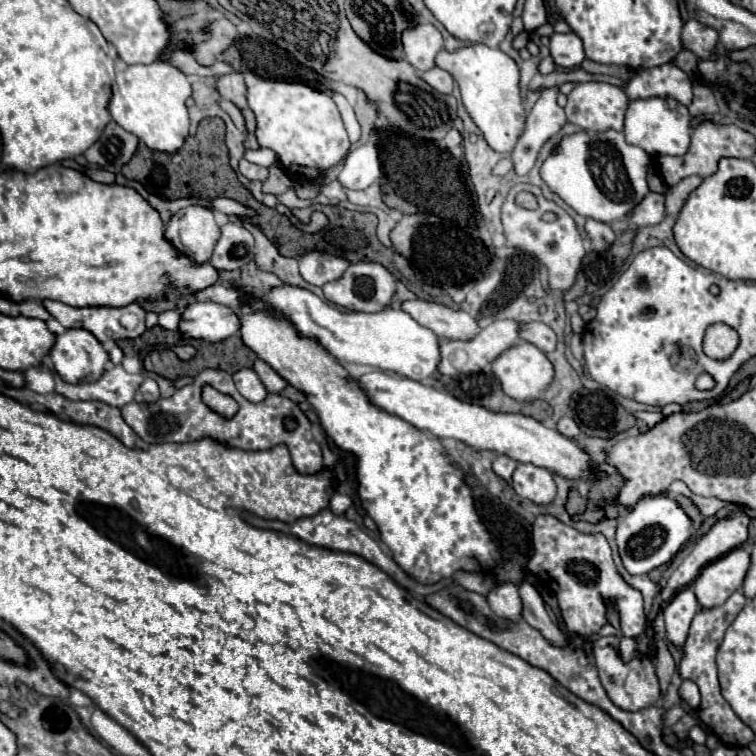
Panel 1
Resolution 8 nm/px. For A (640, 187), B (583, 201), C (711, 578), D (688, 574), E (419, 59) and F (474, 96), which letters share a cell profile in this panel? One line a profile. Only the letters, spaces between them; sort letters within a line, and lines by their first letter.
A B
C
D
E
F

